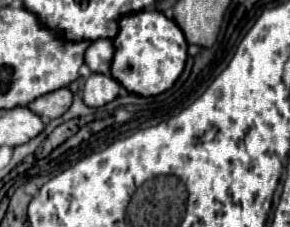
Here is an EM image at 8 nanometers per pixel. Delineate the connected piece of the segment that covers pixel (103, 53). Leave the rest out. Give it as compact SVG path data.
M97 39L85 51L85 63L93 73L109 73L113 63L113 41L111 39Z

